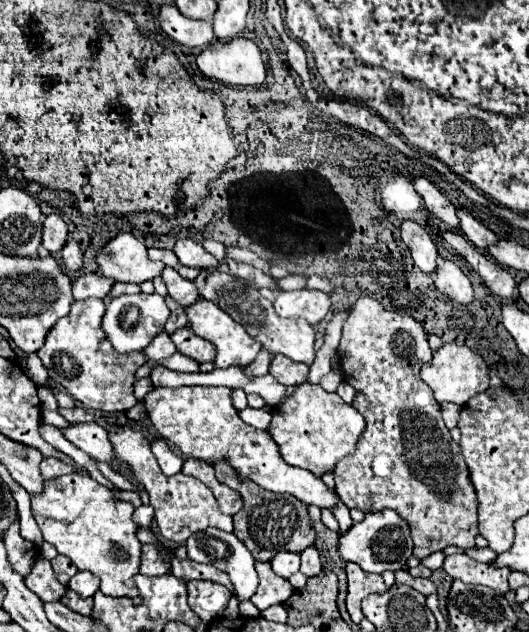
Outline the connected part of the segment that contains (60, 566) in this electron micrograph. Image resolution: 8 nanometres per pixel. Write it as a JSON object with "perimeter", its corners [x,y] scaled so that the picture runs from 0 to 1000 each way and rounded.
{"perimeter":[[[113,877],[98,886],[98,899],[102,899],[106,915],[110,915],[117,924],[125,924],[125,921],[147,905],[147,899],[132,899],[132,886],[129,886],[125,880],[113,880]]]}

